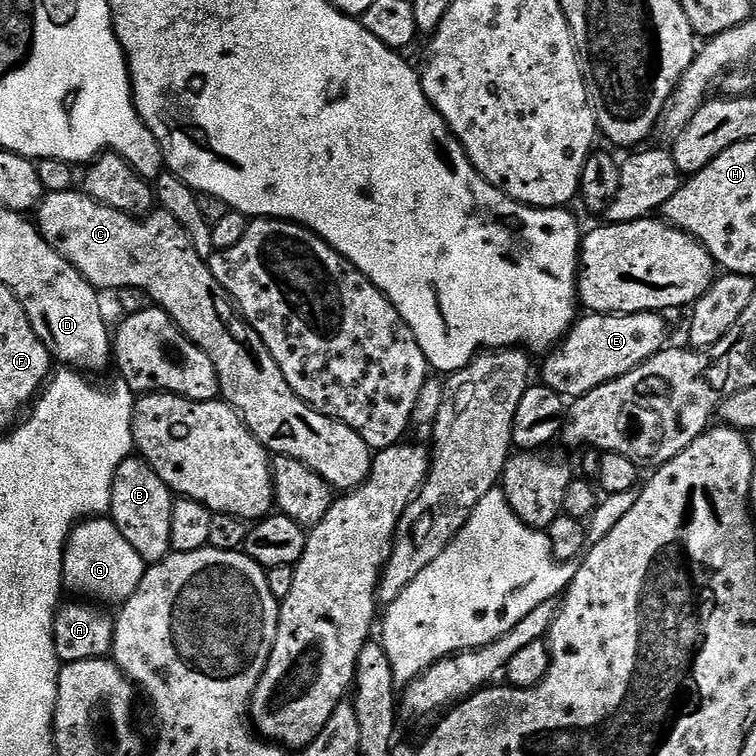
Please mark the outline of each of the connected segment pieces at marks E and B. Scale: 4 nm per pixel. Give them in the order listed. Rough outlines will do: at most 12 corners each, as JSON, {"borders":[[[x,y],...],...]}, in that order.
{"borders":[[[659,312],[584,314],[544,364],[565,398],[663,352]],[[133,454],[118,466],[110,519],[145,565],[172,552],[172,489]]]}

